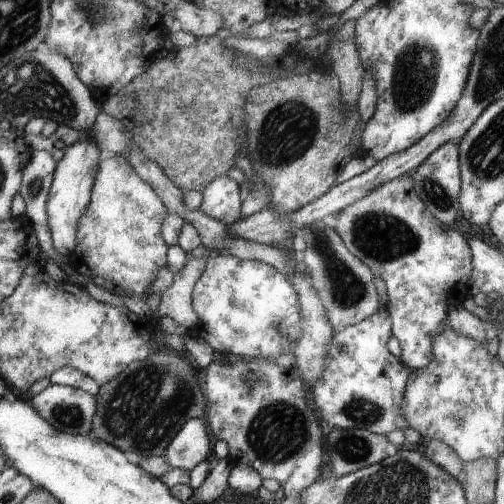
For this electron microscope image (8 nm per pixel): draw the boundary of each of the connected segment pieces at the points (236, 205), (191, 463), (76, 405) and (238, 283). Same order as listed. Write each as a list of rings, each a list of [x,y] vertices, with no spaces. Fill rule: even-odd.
[[[222,175],[204,186],[201,193],[203,204],[200,209],[208,216],[218,219],[226,226],[242,219],[240,218],[243,209],[242,192],[236,181]]]
[[[191,418],[176,433],[164,455],[173,468],[191,471],[200,461],[212,458],[213,442],[206,424]]]
[[[52,382],[33,396],[30,405],[56,430],[71,435],[88,435],[98,412],[95,395]]]
[[[234,255],[227,256],[216,256],[215,258],[207,256],[207,263],[202,273],[202,276],[196,281],[194,285],[191,301],[193,309],[199,318],[198,329],[200,330],[199,338],[205,340],[210,344],[210,346],[218,354],[236,354],[236,356],[242,356],[246,361],[252,359],[266,359],[268,356],[276,358],[281,354],[291,352],[295,342],[301,337],[302,330],[302,310],[299,305],[299,293],[292,284],[291,279],[288,278],[283,272],[276,270],[275,267],[270,266],[268,263],[258,262],[258,261],[247,261],[244,259],[236,258]]]

